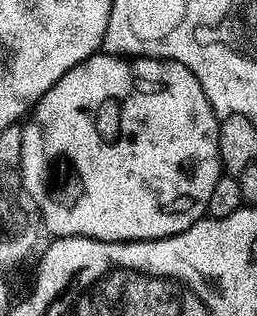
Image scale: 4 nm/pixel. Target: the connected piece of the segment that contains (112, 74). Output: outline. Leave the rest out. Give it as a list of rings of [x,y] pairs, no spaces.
[[[96,52],[92,54],[91,57],[86,58],[81,64],[69,68],[69,72],[65,72],[65,76],[61,76],[61,80],[57,80],[57,84],[53,84],[53,88],[49,88],[49,92],[45,92],[41,96],[41,100],[30,111],[26,121],[22,123],[23,147],[21,148],[21,160],[19,161],[18,169],[23,175],[23,183],[29,192],[29,196],[33,196],[33,200],[37,200],[37,208],[43,217],[43,229],[48,235],[51,234],[51,236],[55,238],[96,238],[102,242],[149,242],[152,238],[171,238],[175,234],[185,233],[191,225],[198,222],[199,219],[204,217],[207,213],[209,196],[212,194],[213,187],[217,184],[217,180],[221,177],[221,167],[219,165],[220,121],[220,118],[213,112],[213,108],[209,104],[209,100],[197,80],[197,76],[193,72],[189,72],[189,68],[185,68],[185,64],[169,62],[162,58],[135,58],[134,60],[128,60],[123,56],[116,56],[106,52]]]

